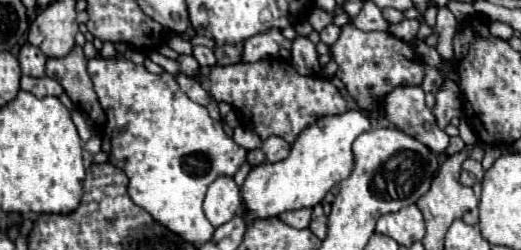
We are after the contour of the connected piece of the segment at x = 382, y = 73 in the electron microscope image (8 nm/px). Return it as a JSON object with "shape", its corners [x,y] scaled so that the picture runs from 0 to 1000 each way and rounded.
{"shape":[[[678,92],[655,108],[651,156],[631,188],[635,228],[651,260],[647,308],[662,332],[670,380],[678,380],[693,436],[704,436],[716,468],[716,404],[708,404],[708,372],[739,372],[739,356],[754,356],[754,340],[808,340],[812,324],[812,260],[800,212],[777,164],[754,148],[735,124],[693,124]]]}

